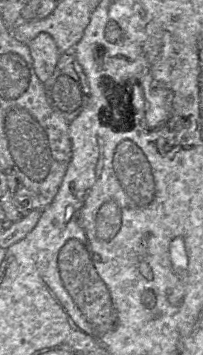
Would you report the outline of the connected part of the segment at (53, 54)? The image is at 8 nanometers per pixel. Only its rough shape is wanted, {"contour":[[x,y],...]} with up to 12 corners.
{"contour":[[47,33],[27,46],[35,73],[44,83],[62,52]]}

